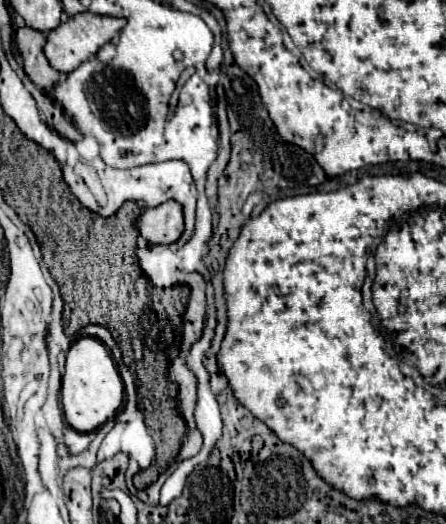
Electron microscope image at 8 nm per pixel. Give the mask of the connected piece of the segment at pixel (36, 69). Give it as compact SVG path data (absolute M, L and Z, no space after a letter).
M22 27L16 31L16 45L24 57L24 71L26 75L46 91L50 91L56 83L60 73L50 67L46 55L44 55L44 43L46 37L30 27Z

